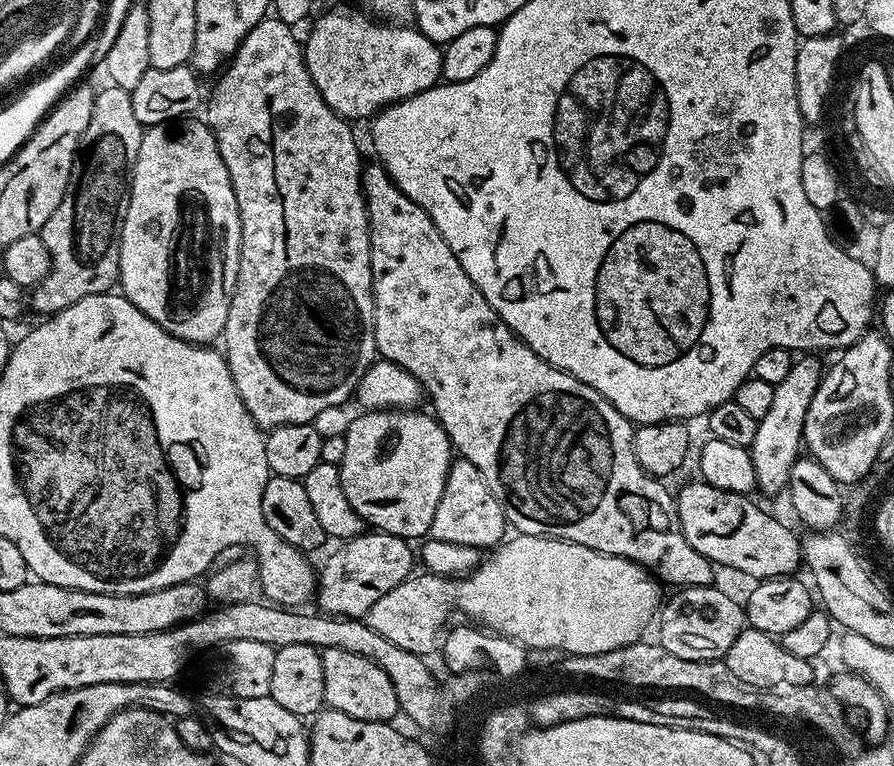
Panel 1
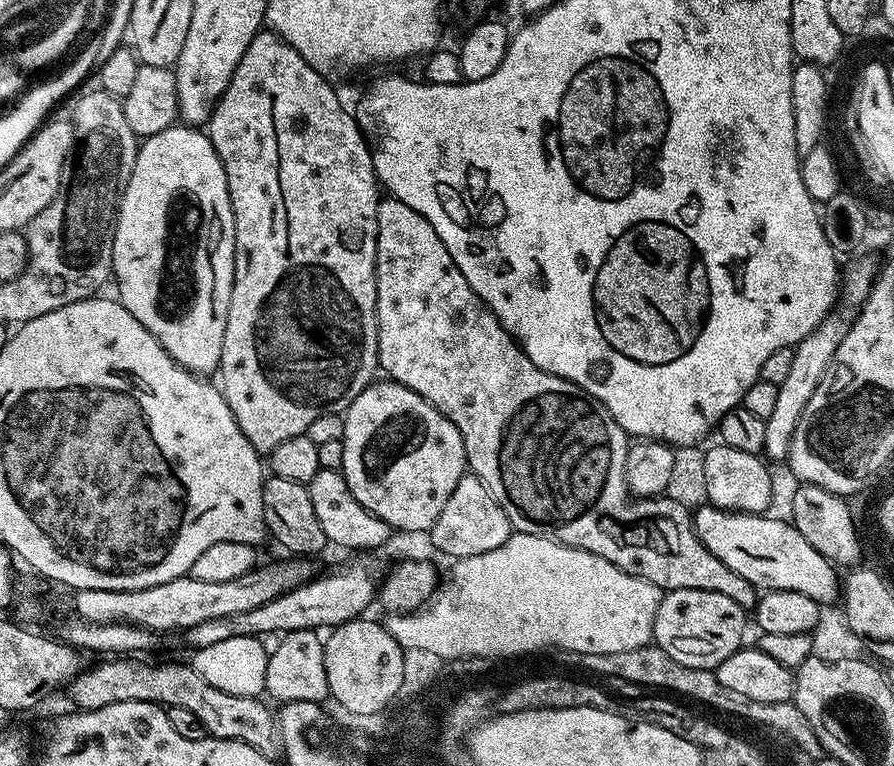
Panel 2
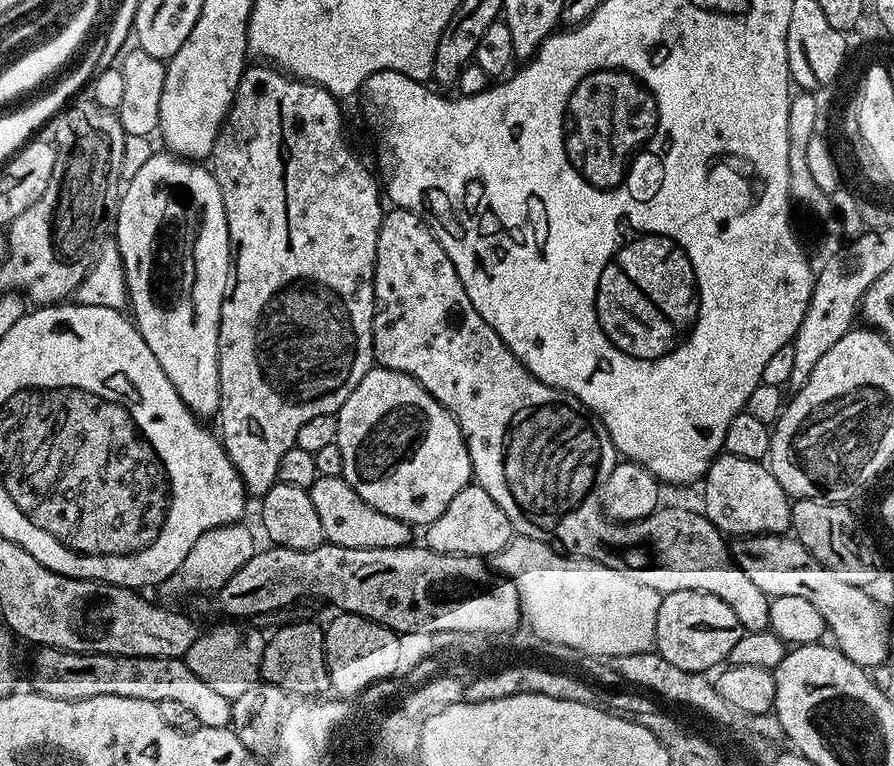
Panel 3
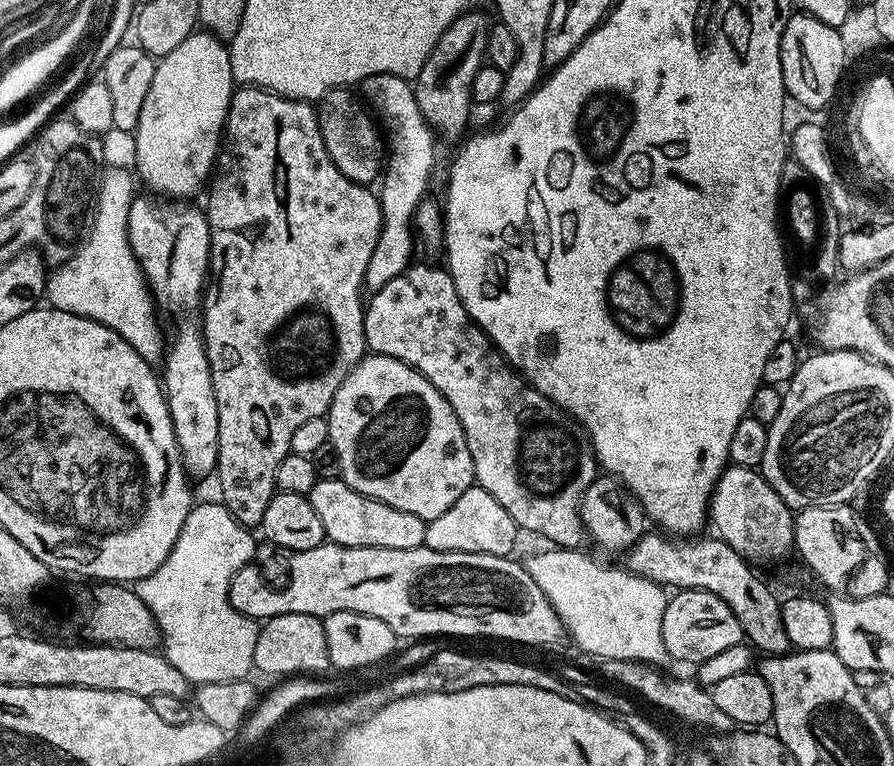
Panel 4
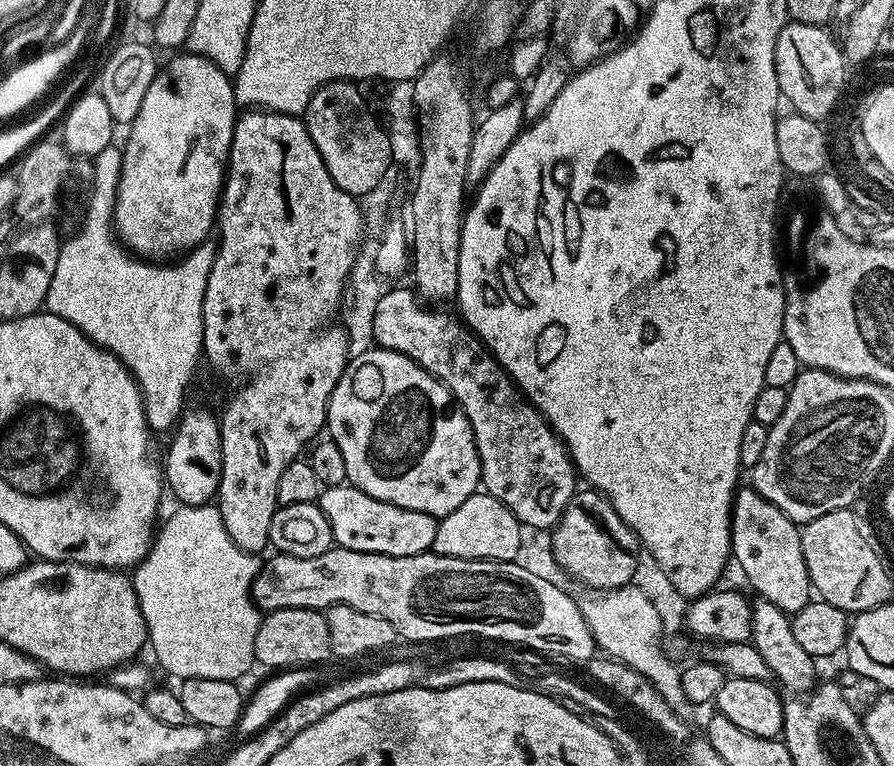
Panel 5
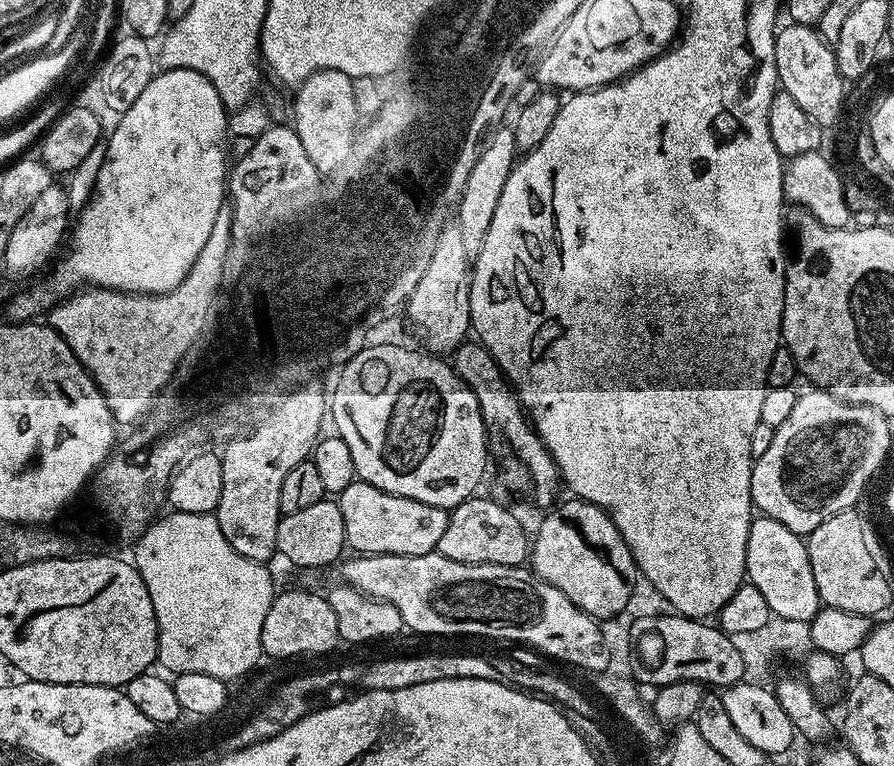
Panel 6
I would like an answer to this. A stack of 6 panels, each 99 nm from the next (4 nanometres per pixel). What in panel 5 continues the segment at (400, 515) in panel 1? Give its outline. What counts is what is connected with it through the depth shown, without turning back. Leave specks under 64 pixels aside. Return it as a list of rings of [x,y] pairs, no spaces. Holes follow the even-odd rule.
[[[373,346],[365,353],[349,359],[344,366],[344,372],[340,375],[339,382],[334,386],[332,397],[328,400],[326,432],[336,443],[338,450],[342,450],[342,462],[346,462],[346,474],[348,475],[347,483],[366,494],[370,494],[370,498],[378,498],[382,502],[390,502],[394,506],[402,506],[406,510],[418,510],[422,514],[430,514],[439,518],[458,510],[458,506],[462,506],[462,502],[466,502],[466,498],[473,495],[481,487],[480,459],[478,458],[472,427],[466,418],[466,414],[460,405],[452,399],[450,390],[441,380],[435,380],[425,368],[418,366],[413,360],[403,356],[401,352]]]

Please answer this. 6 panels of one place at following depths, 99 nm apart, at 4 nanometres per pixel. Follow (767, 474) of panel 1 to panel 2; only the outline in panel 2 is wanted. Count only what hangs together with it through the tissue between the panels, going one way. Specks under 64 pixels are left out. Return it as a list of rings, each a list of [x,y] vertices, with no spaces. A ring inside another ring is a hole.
[[[829,314],[822,323],[807,336],[803,342],[795,345],[791,353],[792,361],[784,372],[784,381],[776,392],[776,401],[772,404],[772,413],[767,413],[764,425],[766,426],[766,442],[763,455],[769,461],[787,461],[790,450],[790,438],[794,436],[794,426],[798,426],[798,418],[802,418],[802,410],[806,410],[806,402],[810,402],[818,382],[826,374],[826,366],[830,366],[830,358],[834,358],[834,350],[842,346],[842,338],[852,328],[852,320]],[[796,352],[796,353],[795,353]],[[769,456],[769,457],[768,457]],[[772,459],[772,460],[771,460]]]

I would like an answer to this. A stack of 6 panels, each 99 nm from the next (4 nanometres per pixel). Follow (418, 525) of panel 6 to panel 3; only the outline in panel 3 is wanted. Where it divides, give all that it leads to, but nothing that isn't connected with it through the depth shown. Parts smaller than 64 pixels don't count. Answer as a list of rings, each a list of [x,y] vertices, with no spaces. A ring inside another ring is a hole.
[[[317,475],[310,491],[327,543],[343,548],[406,548],[413,543],[413,525],[390,518],[390,514],[382,514],[382,510],[374,510],[374,506],[361,498],[343,476]]]

